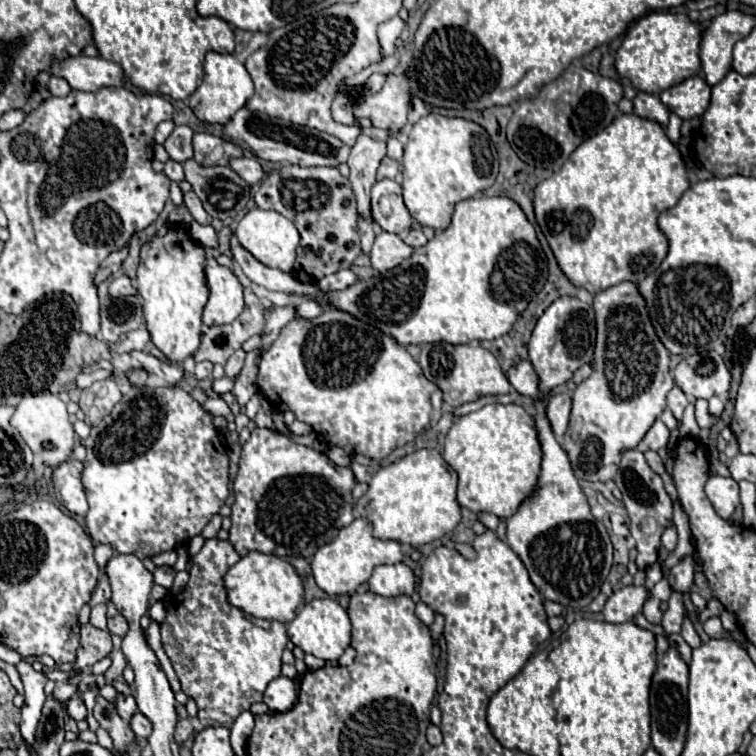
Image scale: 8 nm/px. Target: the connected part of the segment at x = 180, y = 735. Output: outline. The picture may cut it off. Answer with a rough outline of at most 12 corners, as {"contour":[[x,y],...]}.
{"contour":[[178,719],[176,741],[182,745],[192,735],[188,719]]}

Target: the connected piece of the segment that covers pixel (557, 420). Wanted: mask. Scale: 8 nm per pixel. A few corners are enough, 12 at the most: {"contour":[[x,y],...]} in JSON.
{"contour":[[566,393],[548,399],[546,417],[562,437],[568,429],[572,399]]}

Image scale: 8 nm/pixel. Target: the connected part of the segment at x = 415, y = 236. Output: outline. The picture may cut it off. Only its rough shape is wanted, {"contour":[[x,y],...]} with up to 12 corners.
{"contour":[[410,229],[404,239],[410,247],[422,247],[427,238],[421,229]]}

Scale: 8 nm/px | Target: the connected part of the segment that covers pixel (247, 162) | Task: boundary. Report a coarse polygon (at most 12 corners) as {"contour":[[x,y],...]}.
{"contour":[[230,159],[230,167],[256,185],[266,173],[256,159]]}

